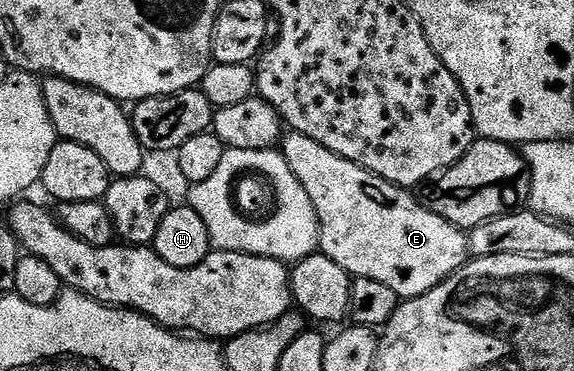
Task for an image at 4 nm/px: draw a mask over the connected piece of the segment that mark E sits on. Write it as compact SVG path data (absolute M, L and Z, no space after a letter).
M287 132L281 138L280 152L316 207L320 251L332 259L332 263L340 263L351 278L376 279L376 283L392 287L399 299L409 299L432 291L432 287L447 281L466 264L470 257L467 234L457 225L425 209L413 192L380 179L372 171L328 151L328 147L316 143L316 139L308 139L303 133Z

